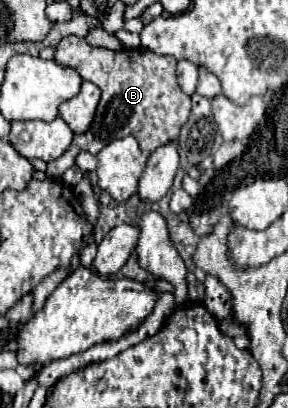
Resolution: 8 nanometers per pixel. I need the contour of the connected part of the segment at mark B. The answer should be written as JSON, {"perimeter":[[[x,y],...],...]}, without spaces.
{"perimeter":[[[66,36],[56,48],[56,60],[76,68],[82,80],[90,80],[100,86],[102,98],[90,130],[82,136],[74,136],[68,150],[60,158],[48,162],[46,176],[50,180],[60,178],[74,164],[80,150],[98,154],[100,148],[124,136],[134,136],[140,150],[144,154],[152,154],[168,140],[176,140],[182,124],[190,116],[190,96],[186,96],[178,86],[174,56],[160,56],[146,48],[136,48],[132,52],[124,48],[120,52],[112,52],[108,48],[94,48],[84,38]]]}

